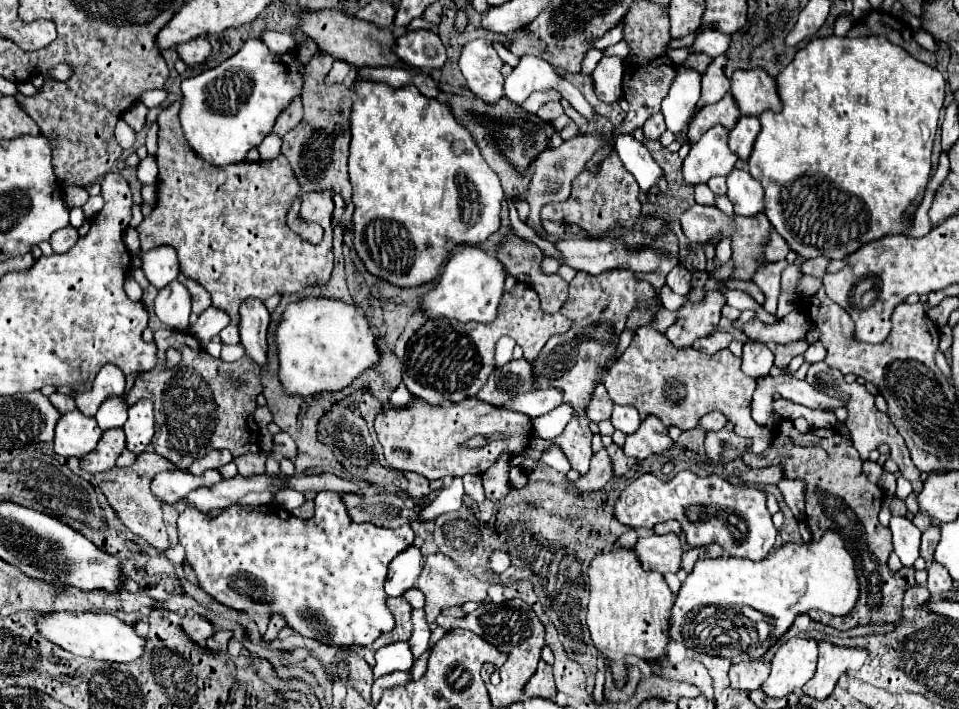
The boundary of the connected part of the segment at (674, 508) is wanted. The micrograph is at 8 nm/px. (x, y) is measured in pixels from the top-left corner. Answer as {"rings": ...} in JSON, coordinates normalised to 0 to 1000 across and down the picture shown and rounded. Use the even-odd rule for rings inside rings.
{"rings":[[[718,661],[704,673],[687,676],[670,667],[643,704],[641,729],[656,743],[681,743],[706,732],[714,749],[714,766],[721,772],[750,766],[756,786],[775,786],[783,791],[798,788],[808,774],[812,755],[798,715],[798,698],[783,684],[764,684],[750,670],[727,670]]]}

